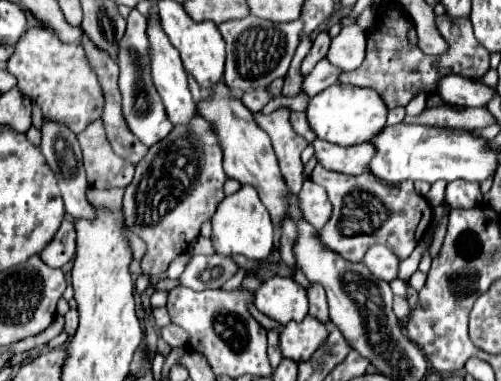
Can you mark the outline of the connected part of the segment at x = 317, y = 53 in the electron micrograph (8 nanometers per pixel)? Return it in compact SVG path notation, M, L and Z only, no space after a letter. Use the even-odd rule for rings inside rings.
M321 31L317 33L317 37L313 39L313 45L311 45L311 51L307 53L307 57L303 59L303 65L301 65L301 75L305 77L307 73L311 73L311 69L317 65L317 61L321 61L327 51L329 51L329 45L331 45L331 37L327 31Z

